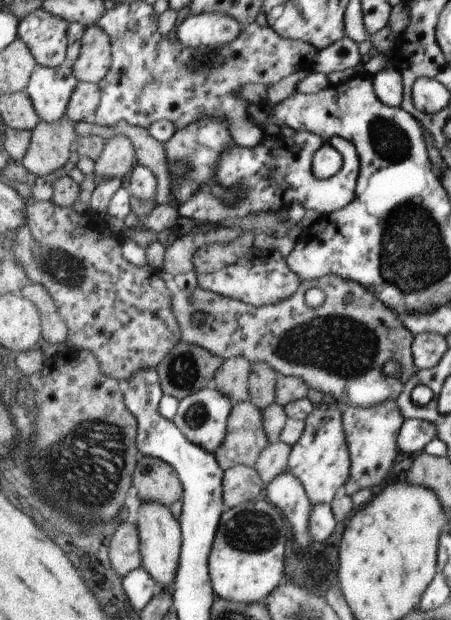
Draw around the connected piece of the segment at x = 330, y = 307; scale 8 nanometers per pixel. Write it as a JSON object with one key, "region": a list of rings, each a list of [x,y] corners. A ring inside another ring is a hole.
{"region":[[[326,275],[319,279],[301,280],[301,285],[294,295],[266,306],[250,306],[209,290],[199,290],[197,287],[191,290],[191,312],[203,312],[203,324],[191,328],[189,328],[189,292],[175,289],[175,294],[171,296],[171,312],[178,322],[182,341],[199,346],[223,360],[241,356],[250,363],[267,364],[277,376],[295,376],[307,388],[321,392],[323,395],[329,394],[336,403],[343,406],[353,404],[361,408],[371,408],[385,400],[395,401],[405,389],[410,377],[417,371],[412,361],[414,335],[401,324],[399,316],[387,309],[367,288],[359,286],[357,282],[341,279],[339,276]],[[307,288],[319,288],[325,294],[321,306],[317,308],[305,306],[303,294],[307,292]],[[349,292],[351,292],[351,300],[345,302],[345,296]],[[387,360],[399,364],[401,370],[395,376],[385,376],[381,372]]]}

